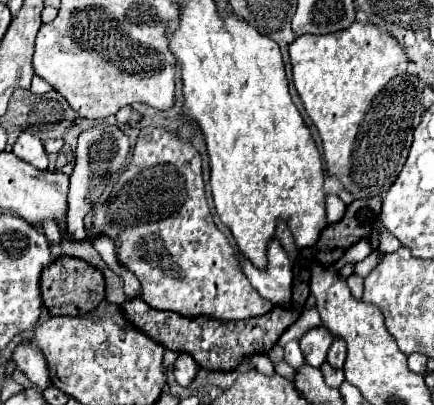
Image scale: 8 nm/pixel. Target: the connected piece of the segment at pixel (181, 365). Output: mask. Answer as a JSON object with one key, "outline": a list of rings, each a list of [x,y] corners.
{"outline":[[[178,354],[176,362],[174,362],[174,376],[176,382],[180,386],[188,386],[192,382],[192,378],[198,372],[198,364],[194,362],[194,358],[190,354]]]}

